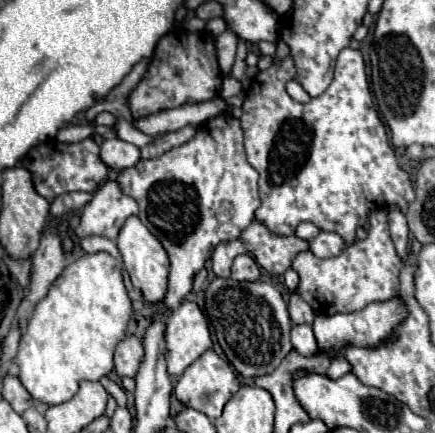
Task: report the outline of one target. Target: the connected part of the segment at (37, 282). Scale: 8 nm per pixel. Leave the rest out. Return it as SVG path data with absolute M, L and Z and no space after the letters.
M51 228L43 238L39 248L33 254L33 268L31 268L31 280L29 286L25 290L25 296L17 308L17 324L19 328L25 328L33 308L39 300L43 300L43 296L47 296L51 284L55 282L55 278L63 272L65 268L65 254L61 248L61 242L55 234L55 230Z

